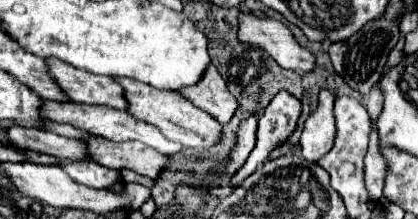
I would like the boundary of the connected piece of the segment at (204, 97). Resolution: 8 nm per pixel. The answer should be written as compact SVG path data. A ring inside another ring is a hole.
M213 65L207 67L207 71L201 75L199 83L195 83L191 87L181 87L179 93L187 101L191 101L195 107L201 107L203 111L207 111L219 123L227 123L237 109L235 97L229 93L223 77L219 75L219 71Z

